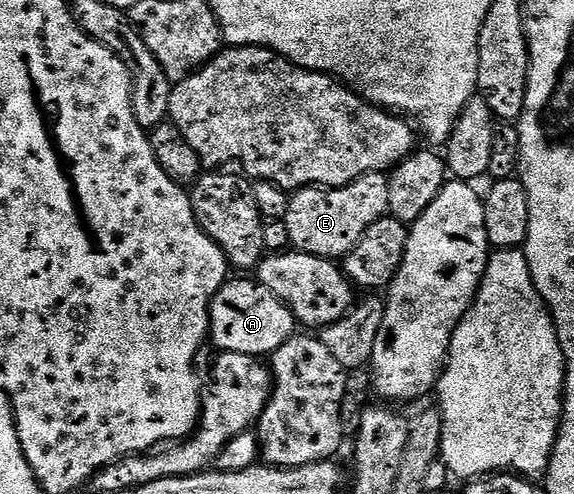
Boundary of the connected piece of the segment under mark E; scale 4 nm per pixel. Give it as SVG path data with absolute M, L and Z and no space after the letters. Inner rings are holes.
M369 173L357 181L353 181L344 187L324 189L322 187L302 187L294 192L289 201L289 213L286 217L289 229L289 241L291 247L297 251L304 251L310 255L316 255L322 259L342 260L343 256L352 251L365 237L365 233L371 225L384 218L390 212L389 179L383 173Z

